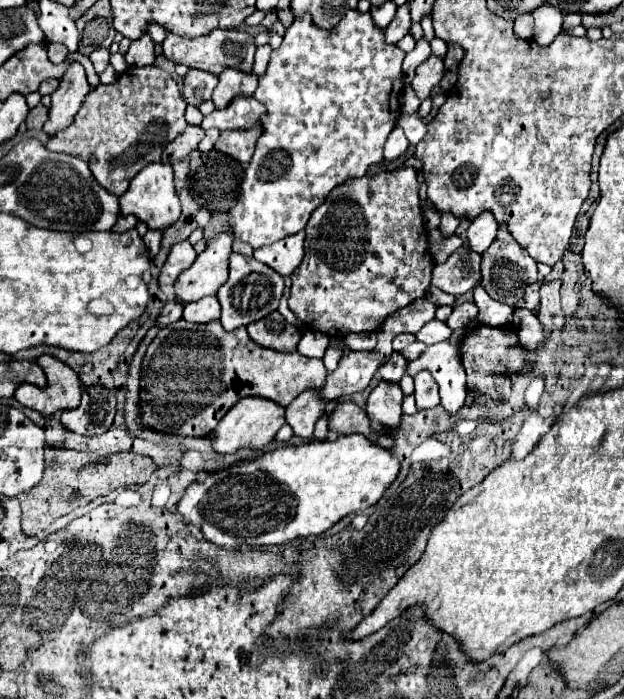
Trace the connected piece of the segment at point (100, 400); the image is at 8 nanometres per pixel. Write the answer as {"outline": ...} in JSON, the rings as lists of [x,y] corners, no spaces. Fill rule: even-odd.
{"outline":[[[100,385],[84,387],[82,401],[76,409],[64,409],[60,421],[80,435],[98,435],[110,429],[116,413],[114,391]]]}

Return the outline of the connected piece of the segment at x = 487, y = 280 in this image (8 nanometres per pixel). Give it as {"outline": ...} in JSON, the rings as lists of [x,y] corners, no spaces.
{"outline":[[[504,223],[498,227],[498,235],[494,243],[482,253],[482,281],[480,285],[486,289],[486,293],[500,303],[506,303],[510,307],[516,305],[524,297],[524,291],[528,285],[538,281],[538,269],[536,261],[528,255],[528,251],[516,243],[516,239],[508,233],[508,227]]]}

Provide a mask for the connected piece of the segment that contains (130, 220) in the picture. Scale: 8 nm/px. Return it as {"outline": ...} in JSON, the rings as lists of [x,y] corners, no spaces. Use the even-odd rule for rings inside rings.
{"outline":[[[118,215],[118,221],[114,223],[114,227],[112,227],[112,231],[116,231],[116,233],[122,233],[122,231],[128,231],[128,229],[132,229],[134,225],[136,225],[136,217],[134,215]]]}

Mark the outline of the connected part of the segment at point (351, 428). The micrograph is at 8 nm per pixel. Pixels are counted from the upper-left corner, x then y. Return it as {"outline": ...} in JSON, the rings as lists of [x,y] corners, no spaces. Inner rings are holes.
{"outline":[[[338,403],[330,415],[330,429],[338,433],[362,433],[368,439],[378,437],[378,433],[370,429],[370,419],[364,409],[354,403]]]}

